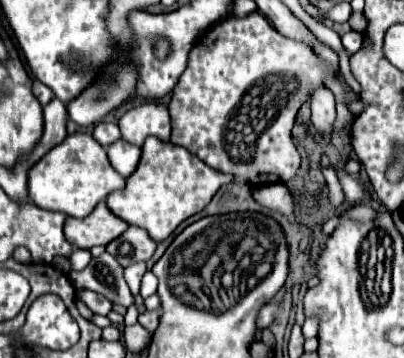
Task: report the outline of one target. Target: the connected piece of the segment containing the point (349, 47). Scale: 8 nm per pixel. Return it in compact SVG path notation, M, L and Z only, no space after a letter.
M358 31L344 33L342 45L344 45L344 49L348 51L348 55L354 55L354 53L360 51L360 47L362 47L362 33L358 33Z

